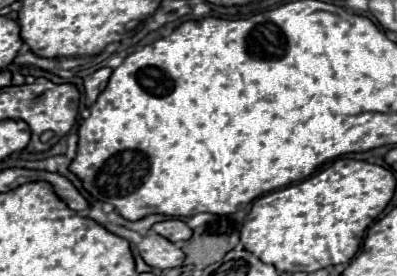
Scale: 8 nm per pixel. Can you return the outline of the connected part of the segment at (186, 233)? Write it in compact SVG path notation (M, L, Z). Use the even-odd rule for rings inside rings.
M177 218L157 222L157 224L153 224L151 230L155 230L157 234L165 236L171 242L183 242L183 240L191 238L191 228L183 220L177 220Z

